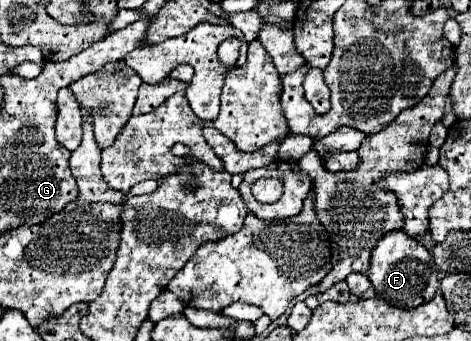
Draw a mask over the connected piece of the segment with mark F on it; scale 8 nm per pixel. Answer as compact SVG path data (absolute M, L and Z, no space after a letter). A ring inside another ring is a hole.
M405 231L387 233L371 253L369 281L377 295L393 307L411 309L431 301L439 289L437 269L433 267L431 253L421 245L421 241L409 237Z

